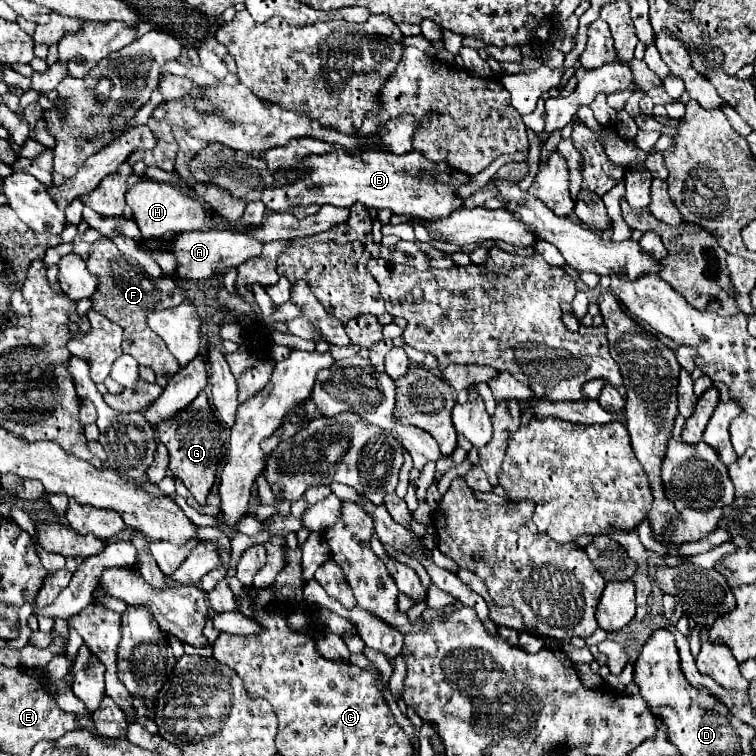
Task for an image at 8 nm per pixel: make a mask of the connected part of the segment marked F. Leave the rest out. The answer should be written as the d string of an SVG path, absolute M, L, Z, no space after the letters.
M109 238L91 244L87 270L99 278L99 288L95 290L95 296L91 296L93 310L107 316L111 322L123 328L123 352L131 354L139 364L151 366L157 376L165 374L167 378L171 378L175 372L179 372L179 364L175 356L167 350L163 340L147 326L145 316L149 310L181 304L185 300L185 290L169 278L153 280L149 274L137 272L131 266L129 258L123 256Z

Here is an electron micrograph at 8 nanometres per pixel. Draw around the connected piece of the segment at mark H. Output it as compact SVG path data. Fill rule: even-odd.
M137 182L125 194L127 204L133 210L133 220L139 226L145 240L165 240L167 234L179 234L187 230L205 228L205 208L197 198L191 198L185 190L163 182Z

